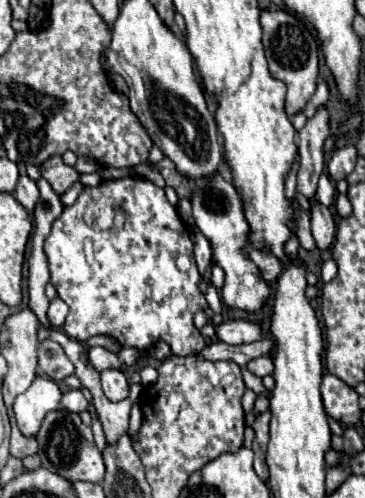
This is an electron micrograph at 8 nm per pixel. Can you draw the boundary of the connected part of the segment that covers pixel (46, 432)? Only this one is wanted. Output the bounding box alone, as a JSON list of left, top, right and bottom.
[34,408,104,482]

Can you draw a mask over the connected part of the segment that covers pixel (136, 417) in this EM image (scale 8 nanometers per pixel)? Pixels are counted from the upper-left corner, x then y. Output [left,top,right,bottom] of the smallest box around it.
[128,404,142,436]

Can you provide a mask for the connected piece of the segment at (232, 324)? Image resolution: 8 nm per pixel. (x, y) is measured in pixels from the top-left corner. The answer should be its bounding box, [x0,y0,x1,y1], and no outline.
[216,320,262,344]

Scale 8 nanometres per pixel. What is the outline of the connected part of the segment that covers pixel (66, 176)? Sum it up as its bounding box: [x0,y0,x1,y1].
[40,156,80,194]

